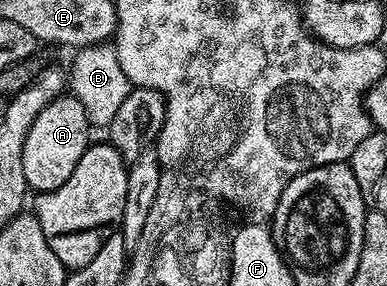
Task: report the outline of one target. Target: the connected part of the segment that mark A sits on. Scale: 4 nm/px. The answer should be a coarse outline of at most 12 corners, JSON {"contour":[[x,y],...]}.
{"contour":[[74,95],[33,119],[23,166],[28,190],[52,193],[92,144]]}

